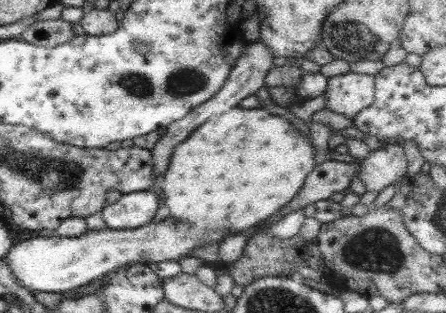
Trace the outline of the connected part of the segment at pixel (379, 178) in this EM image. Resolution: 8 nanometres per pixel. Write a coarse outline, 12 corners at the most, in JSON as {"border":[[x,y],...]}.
{"border":[[402,144],[363,159],[357,177],[368,192],[399,184],[408,169]]}

